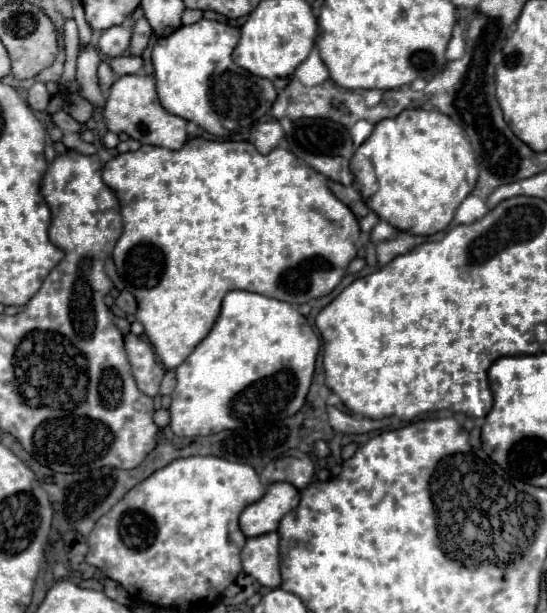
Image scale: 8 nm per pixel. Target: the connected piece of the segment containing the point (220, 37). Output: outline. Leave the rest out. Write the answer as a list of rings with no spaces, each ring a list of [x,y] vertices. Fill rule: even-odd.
[[[206,18],[160,38],[152,50],[152,64],[158,98],[166,112],[196,122],[214,136],[226,136],[234,128],[246,128],[260,122],[270,112],[276,90],[268,78],[254,76],[232,62],[232,50],[238,40],[238,28]],[[212,96],[216,96],[218,102],[214,102]]]

